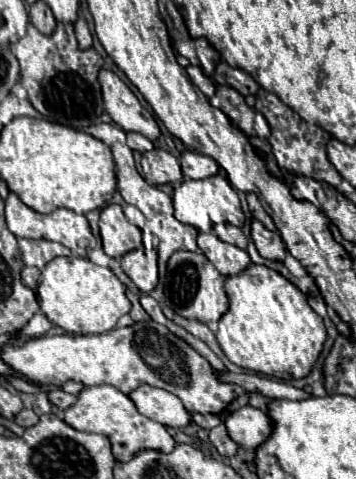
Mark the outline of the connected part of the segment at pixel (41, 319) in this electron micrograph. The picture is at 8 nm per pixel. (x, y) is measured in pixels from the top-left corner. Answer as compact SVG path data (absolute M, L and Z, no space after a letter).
M37 313L37 315L31 317L29 325L25 325L25 329L21 329L21 335L25 335L25 337L41 337L49 329L51 329L51 321L45 315Z

